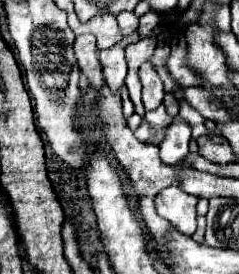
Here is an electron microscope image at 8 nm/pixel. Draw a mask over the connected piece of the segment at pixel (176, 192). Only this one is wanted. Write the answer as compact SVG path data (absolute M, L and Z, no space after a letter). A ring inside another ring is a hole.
M167 187L165 191L159 191L155 199L157 213L185 235L195 233L197 227L195 205L197 197L187 195L181 187Z

